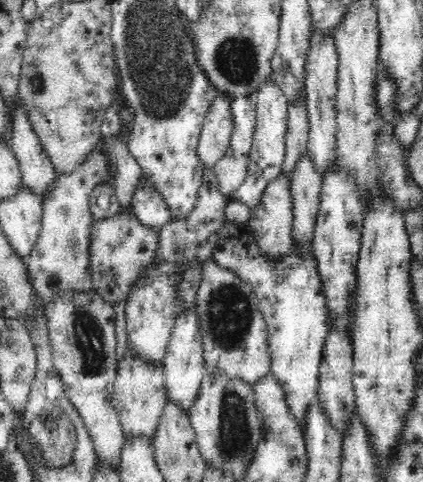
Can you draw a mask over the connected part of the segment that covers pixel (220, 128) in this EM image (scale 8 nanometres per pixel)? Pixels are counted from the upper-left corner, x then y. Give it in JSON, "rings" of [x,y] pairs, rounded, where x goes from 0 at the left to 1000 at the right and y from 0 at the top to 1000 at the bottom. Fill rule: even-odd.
{"rings":[[[511,199],[492,226],[492,241],[475,270],[466,317],[482,346],[504,344],[530,324],[551,278],[546,203]]]}

